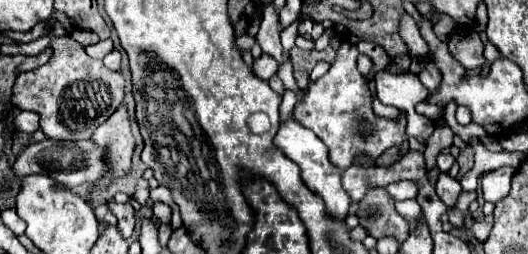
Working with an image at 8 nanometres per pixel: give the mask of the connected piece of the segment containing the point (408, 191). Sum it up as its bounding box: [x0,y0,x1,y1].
[384,181,416,201]

